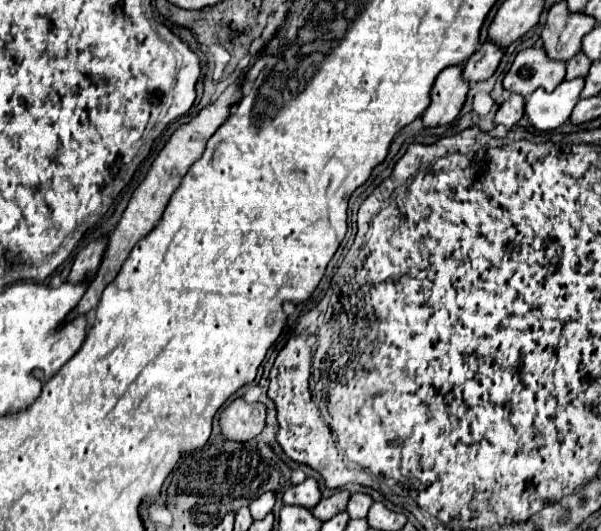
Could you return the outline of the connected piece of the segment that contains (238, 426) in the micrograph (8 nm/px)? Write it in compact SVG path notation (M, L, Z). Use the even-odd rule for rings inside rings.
M236 398L220 414L220 430L226 440L248 442L262 432L264 420L266 420L264 404L260 402L246 404L244 398Z

